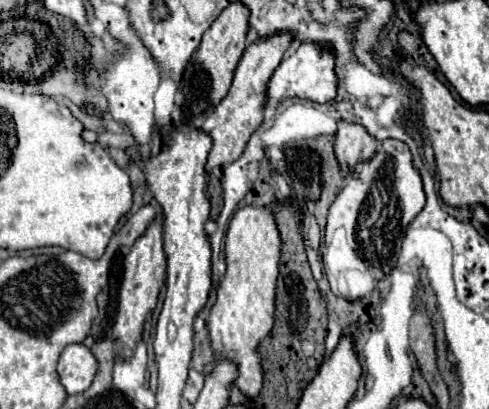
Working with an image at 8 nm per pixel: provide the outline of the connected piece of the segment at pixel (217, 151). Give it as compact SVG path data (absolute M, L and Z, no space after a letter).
M278 33L268 39L258 39L250 43L244 49L244 55L234 71L234 81L228 89L228 95L220 101L218 107L214 107L210 113L206 113L200 119L200 131L212 137L212 149L208 153L206 173L210 173L214 167L228 165L244 153L244 145L248 143L250 135L260 127L264 117L264 101L266 101L266 87L274 73L274 69L280 65L284 51L292 43L292 37L288 33Z

